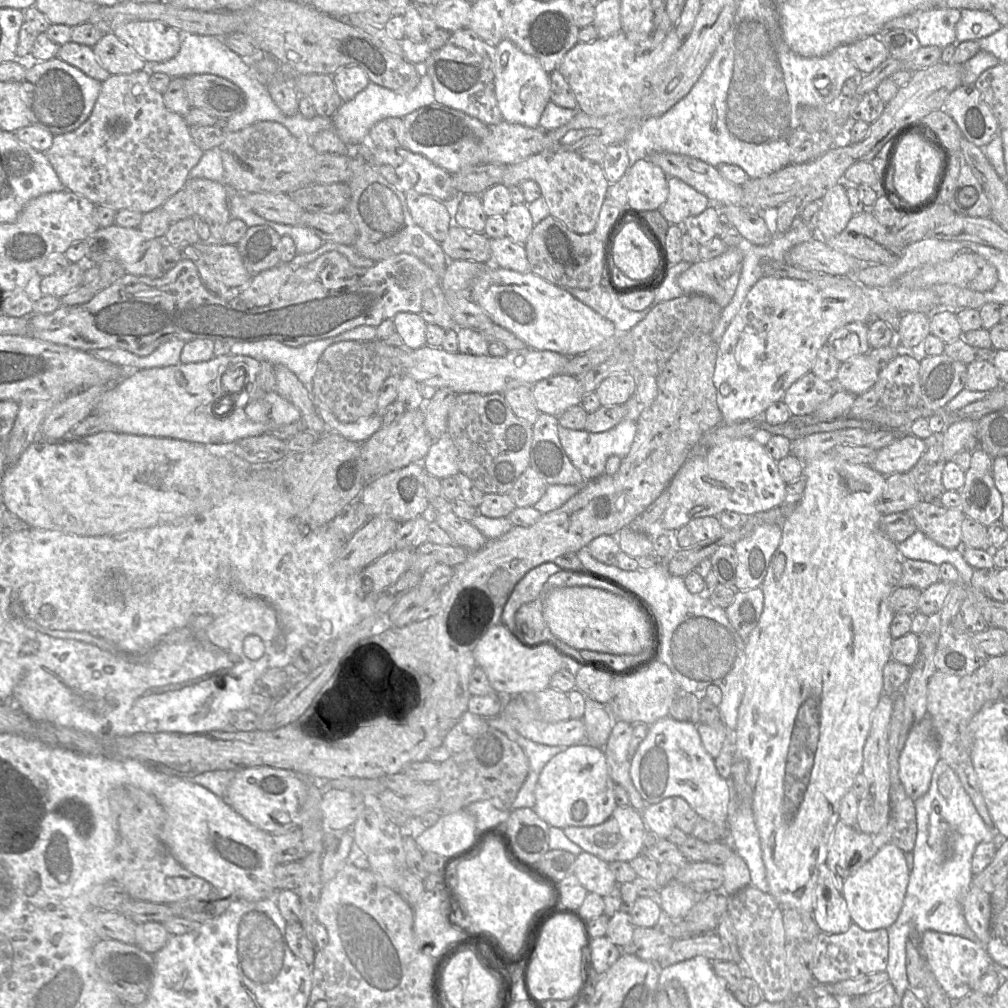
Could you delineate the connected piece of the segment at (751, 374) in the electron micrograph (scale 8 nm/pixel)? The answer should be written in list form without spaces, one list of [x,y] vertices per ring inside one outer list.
[[[957,253],[950,260],[918,267],[883,287],[866,287],[855,281],[854,286],[820,288],[808,280],[762,276],[747,293],[718,343],[713,382],[723,423],[760,419],[772,403],[782,399],[791,384],[812,369],[819,349],[837,328],[856,321],[870,322],[884,312],[897,312],[900,315],[909,312],[932,314],[939,308],[935,286],[951,284],[985,292],[993,289],[997,281],[996,268],[976,253]]]

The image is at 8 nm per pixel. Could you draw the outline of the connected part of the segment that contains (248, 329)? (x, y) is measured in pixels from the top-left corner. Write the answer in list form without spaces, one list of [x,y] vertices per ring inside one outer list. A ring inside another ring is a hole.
[[[328,251],[298,268],[291,268],[280,262],[273,268],[263,270],[252,276],[237,297],[226,300],[206,288],[193,261],[181,260],[161,277],[126,273],[97,292],[86,303],[61,305],[50,314],[32,313],[29,316],[28,335],[86,352],[95,349],[123,349],[138,356],[147,356],[164,342],[173,339],[185,342],[211,339],[232,343],[275,339],[285,345],[299,347],[312,341],[338,336],[361,325],[377,327],[382,321],[393,319],[399,312],[420,314],[424,292],[440,283],[439,275],[416,256],[408,253],[378,261],[371,267],[358,268],[338,251]]]

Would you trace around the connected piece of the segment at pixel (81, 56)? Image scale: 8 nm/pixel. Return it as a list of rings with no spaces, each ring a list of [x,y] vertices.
[[[70,40],[60,46],[56,57],[73,65],[87,76],[100,82],[105,81],[110,76],[110,73],[99,64],[90,46]]]

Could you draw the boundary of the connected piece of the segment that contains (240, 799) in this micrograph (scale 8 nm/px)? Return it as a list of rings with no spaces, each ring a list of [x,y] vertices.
[[[259,766],[242,769],[230,782],[224,801],[247,822],[271,836],[286,834],[298,828],[300,796],[303,795],[303,774]]]

